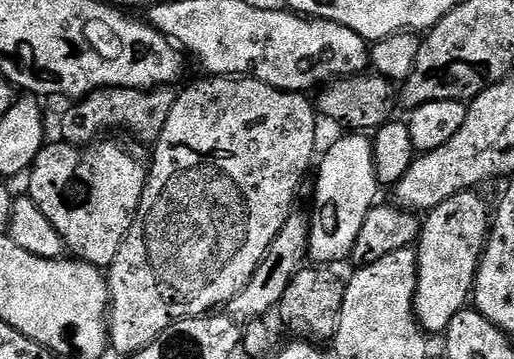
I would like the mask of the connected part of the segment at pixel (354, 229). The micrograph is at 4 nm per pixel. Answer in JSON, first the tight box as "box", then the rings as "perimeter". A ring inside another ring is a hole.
{"box":[308,131,380,263],"perimeter":[[[358,131],[346,136],[350,137],[340,138],[323,157],[321,154],[316,165],[318,178],[314,181],[314,209],[309,210],[308,246],[309,260],[314,263],[334,263],[330,261],[342,261],[345,257],[347,260],[354,252],[356,235],[360,235],[368,211],[379,200],[380,186],[374,171],[371,138]]]}

